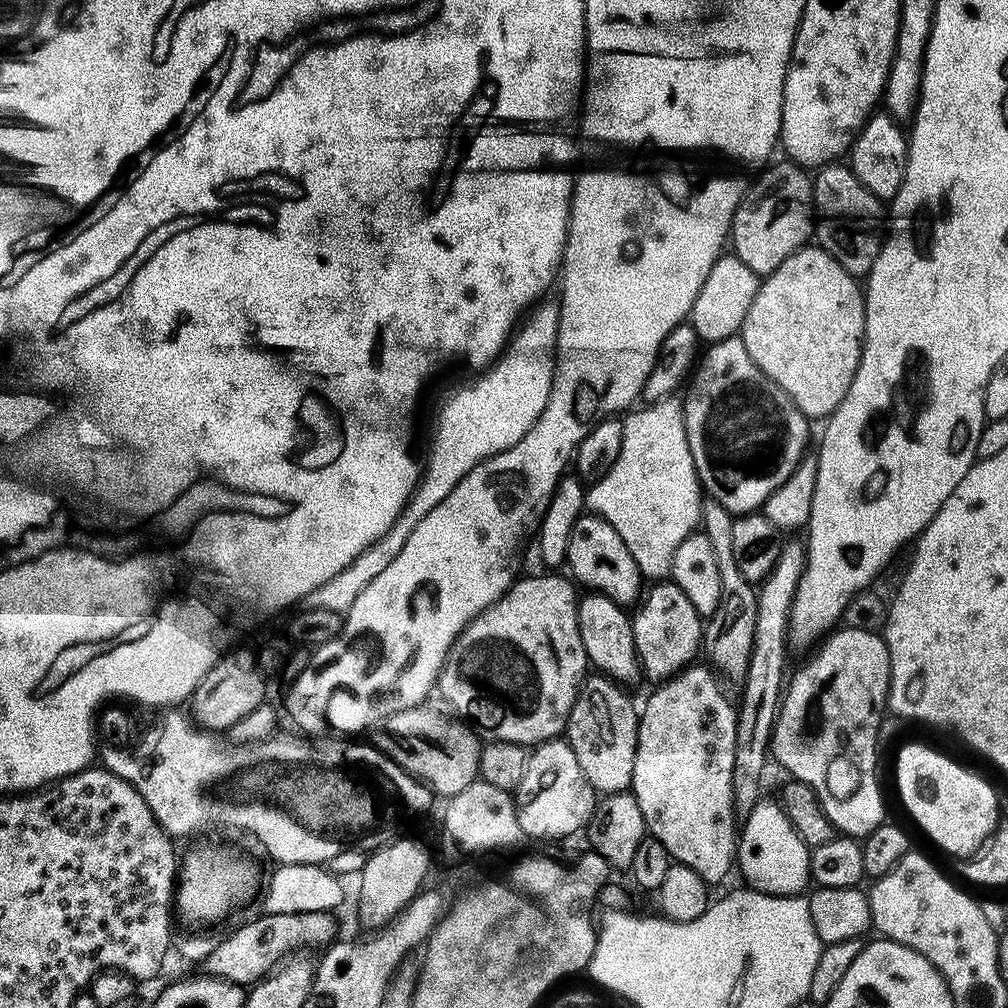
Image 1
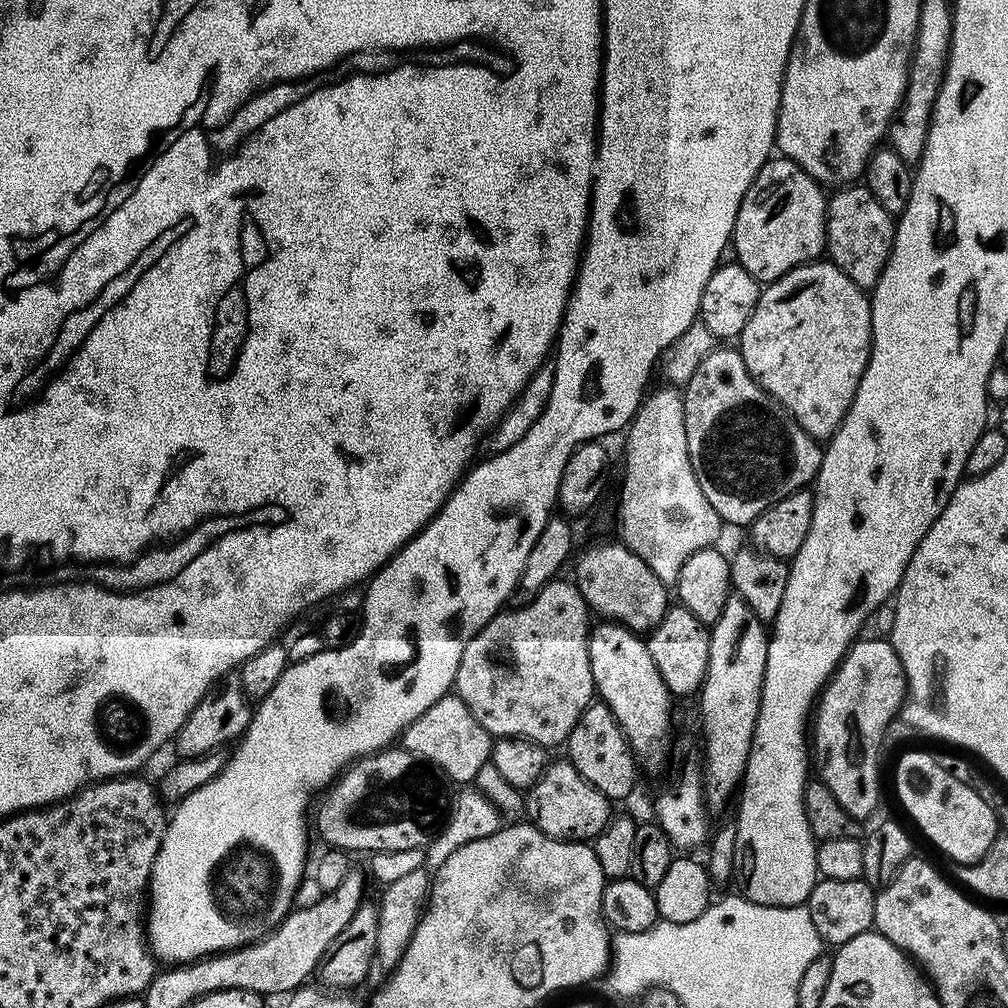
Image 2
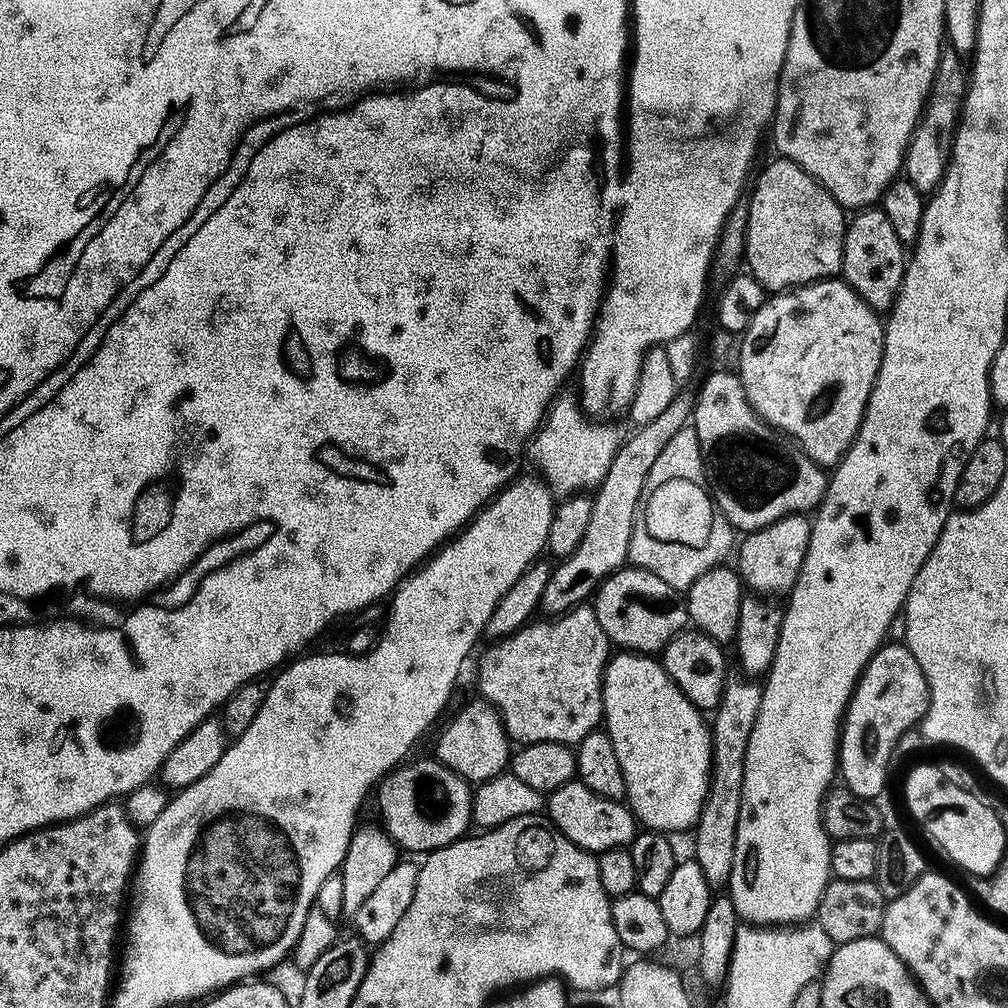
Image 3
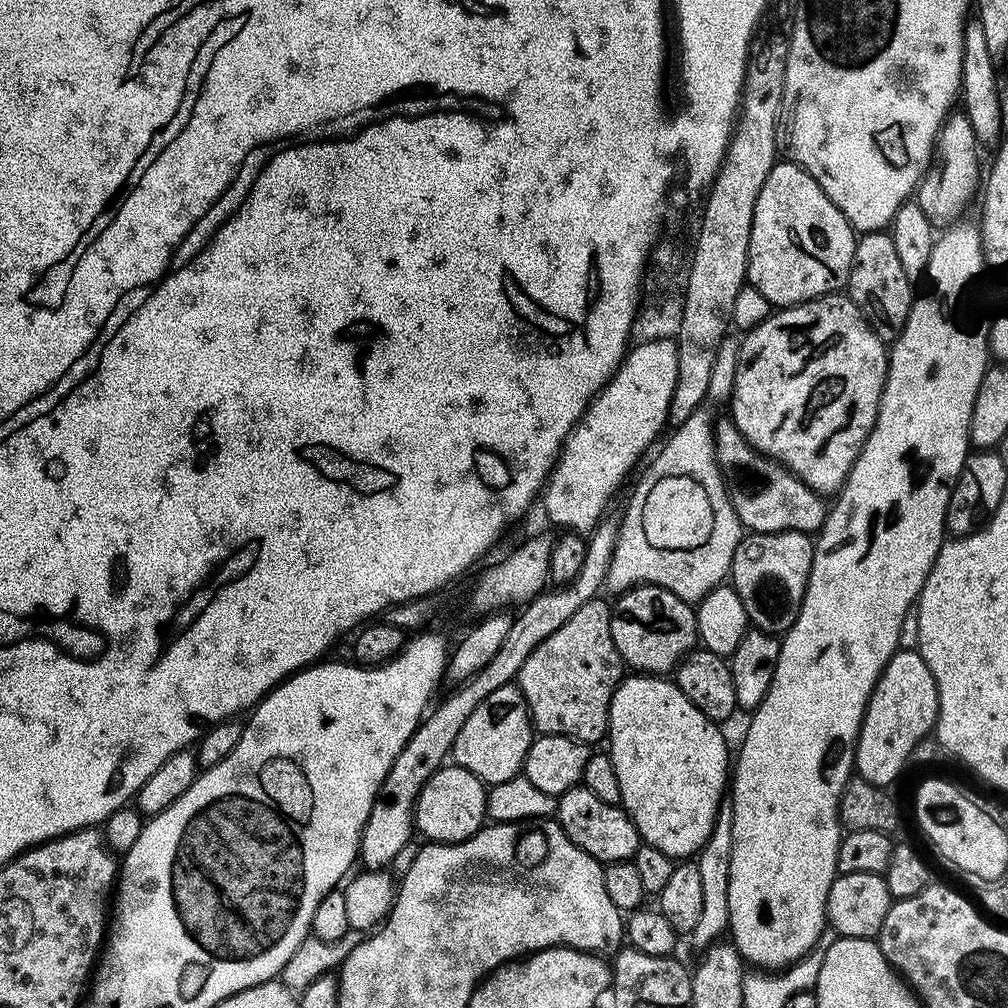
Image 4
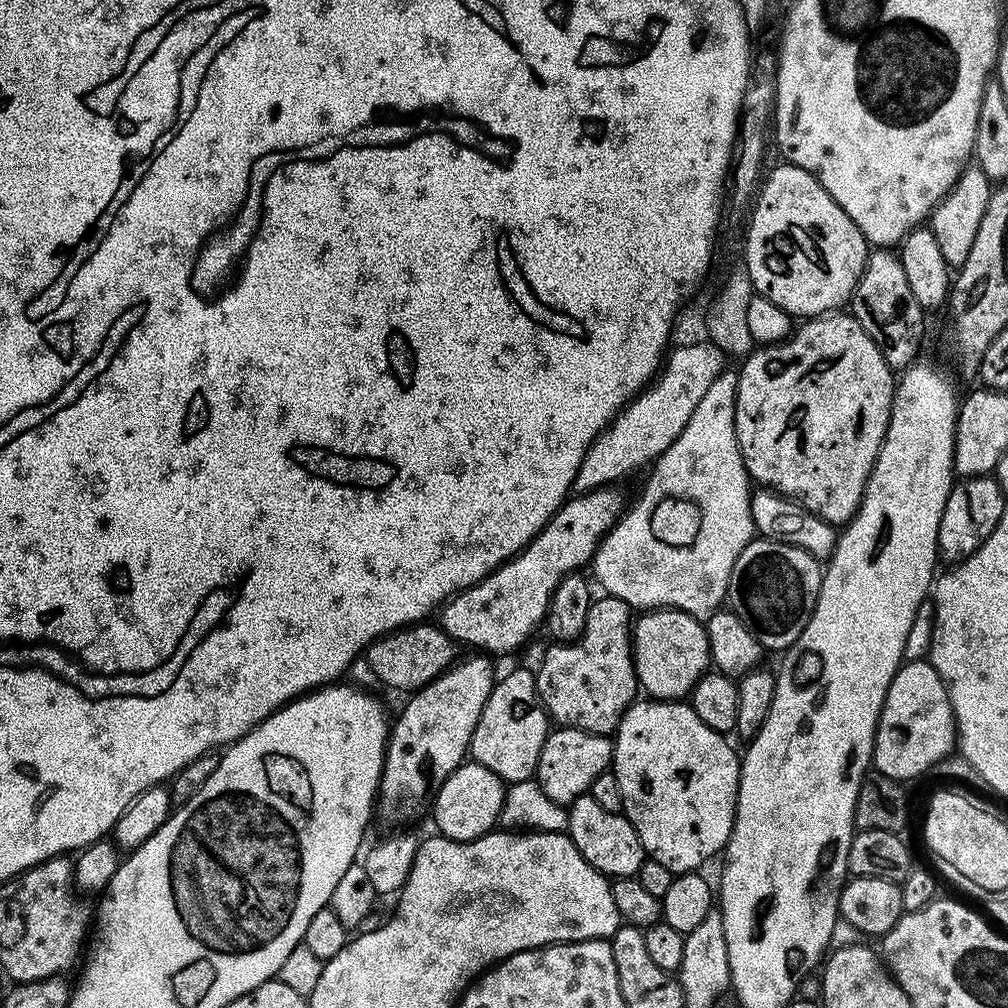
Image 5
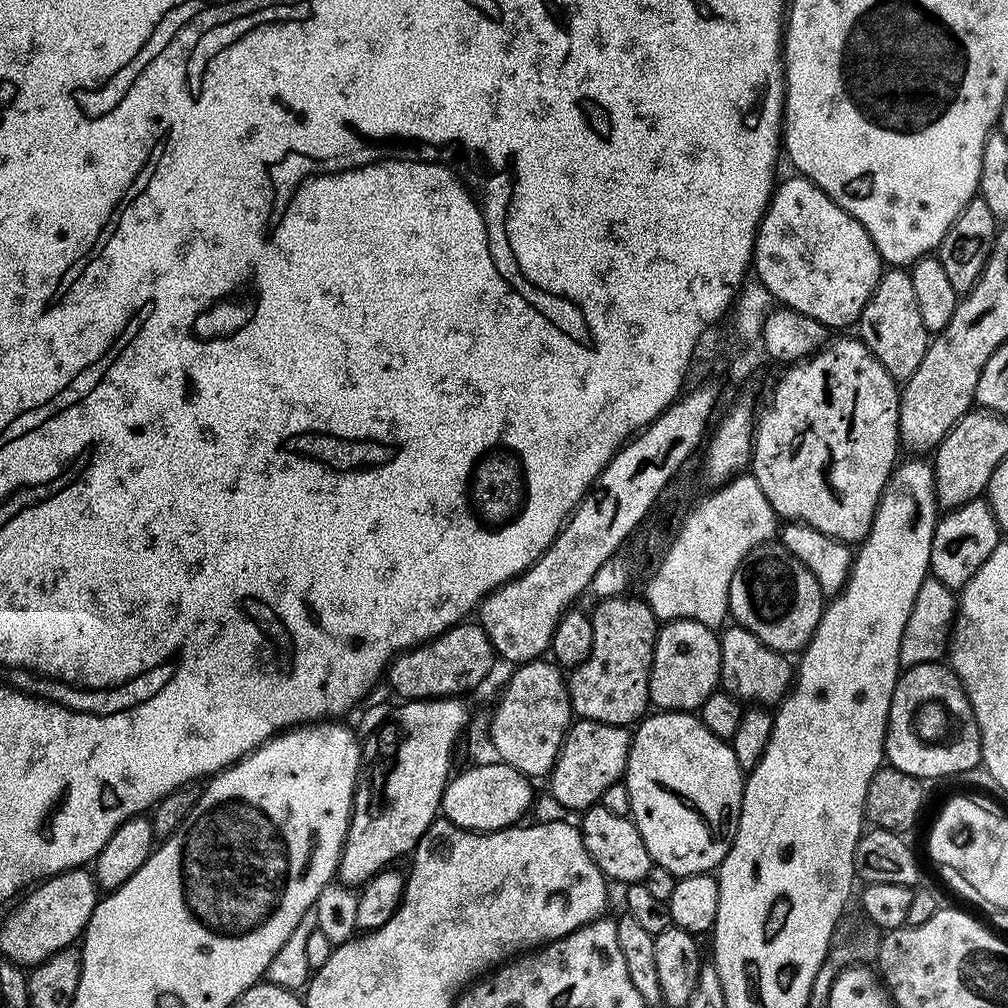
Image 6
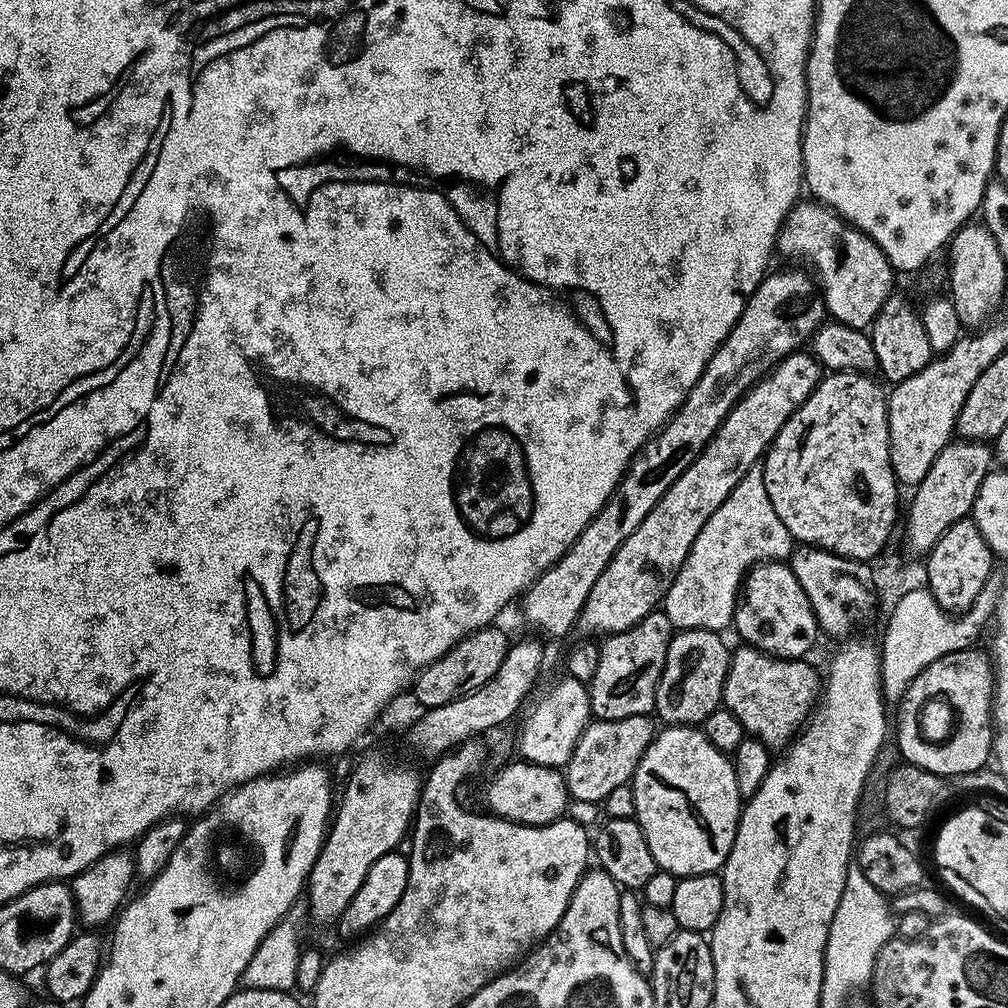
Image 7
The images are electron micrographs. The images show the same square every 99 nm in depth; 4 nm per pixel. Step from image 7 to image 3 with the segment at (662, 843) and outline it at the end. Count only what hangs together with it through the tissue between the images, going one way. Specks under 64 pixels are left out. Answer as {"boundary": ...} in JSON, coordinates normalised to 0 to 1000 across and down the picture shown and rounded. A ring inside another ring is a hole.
{"boundary":[[[615,645],[604,654],[603,660],[599,662],[599,713],[597,718],[605,736],[609,736],[609,748],[613,748],[613,760],[617,762],[621,797],[626,802],[628,810],[640,822],[660,827],[679,825],[682,821],[683,824],[689,822],[690,813],[694,810],[698,793],[702,787],[702,778],[706,775],[706,728],[703,715],[699,711],[697,714],[694,710],[697,710],[695,703],[688,700],[681,692],[681,688],[677,688],[677,685],[673,685],[673,681],[665,673],[665,669],[661,669],[659,660],[654,654],[626,645]]]}

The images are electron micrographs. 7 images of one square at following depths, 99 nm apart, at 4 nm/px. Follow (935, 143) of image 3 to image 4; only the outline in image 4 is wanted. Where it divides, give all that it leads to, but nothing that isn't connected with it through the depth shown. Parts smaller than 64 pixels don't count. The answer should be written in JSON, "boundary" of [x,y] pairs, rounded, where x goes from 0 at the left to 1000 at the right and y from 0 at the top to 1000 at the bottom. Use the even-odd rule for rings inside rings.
{"boundary":[[[948,109],[941,114],[940,118],[937,120],[937,124],[933,127],[933,131],[929,134],[929,146],[927,148],[927,154],[925,162],[921,164],[921,170],[917,173],[917,178],[913,181],[913,186],[909,188],[907,191],[907,200],[915,208],[915,212],[919,212],[919,216],[923,216],[923,220],[926,224],[943,224],[953,217],[952,214],[956,210],[956,205],[964,198],[964,193],[968,190],[968,182],[974,179],[974,171],[972,175],[972,155],[968,152],[968,143],[970,144],[970,136],[968,130],[964,127],[964,122],[960,120],[959,114],[955,110]]]}

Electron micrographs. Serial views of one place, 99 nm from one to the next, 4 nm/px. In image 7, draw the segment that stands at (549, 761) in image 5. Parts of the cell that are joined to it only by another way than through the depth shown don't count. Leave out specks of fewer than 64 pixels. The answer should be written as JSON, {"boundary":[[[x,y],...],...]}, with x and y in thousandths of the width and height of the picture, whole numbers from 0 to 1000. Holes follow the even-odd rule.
{"boundary":[[[626,710],[616,714],[588,713],[579,722],[579,727],[569,740],[569,748],[559,763],[563,778],[563,789],[568,795],[594,799],[605,784],[624,777],[631,767],[637,748],[645,740],[649,729],[643,710]]]}

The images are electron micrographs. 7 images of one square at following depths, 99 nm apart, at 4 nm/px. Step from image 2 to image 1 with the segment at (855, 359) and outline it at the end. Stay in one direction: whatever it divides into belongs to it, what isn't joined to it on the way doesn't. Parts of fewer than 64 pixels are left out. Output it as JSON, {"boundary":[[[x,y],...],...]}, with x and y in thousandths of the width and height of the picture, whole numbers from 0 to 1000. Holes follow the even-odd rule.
{"boundary":[[[813,244],[793,246],[770,270],[757,275],[754,287],[740,308],[733,334],[744,355],[770,382],[786,396],[793,409],[803,415],[820,415],[835,399],[843,379],[853,362],[853,346],[857,339],[857,291],[850,275],[842,272]]]}

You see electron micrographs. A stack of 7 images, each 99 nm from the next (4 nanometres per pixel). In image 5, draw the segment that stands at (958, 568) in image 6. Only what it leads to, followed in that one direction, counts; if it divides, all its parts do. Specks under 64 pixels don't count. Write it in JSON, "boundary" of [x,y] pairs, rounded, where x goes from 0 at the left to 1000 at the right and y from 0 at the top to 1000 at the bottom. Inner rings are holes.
{"boundary":[[[987,471],[957,472],[949,475],[938,494],[938,502],[931,518],[929,546],[932,555],[951,558],[962,550],[966,550],[966,546],[970,546],[970,542],[978,538],[986,522],[990,522],[998,506],[996,496],[998,496],[998,490],[992,485],[992,479],[988,477]]]}

